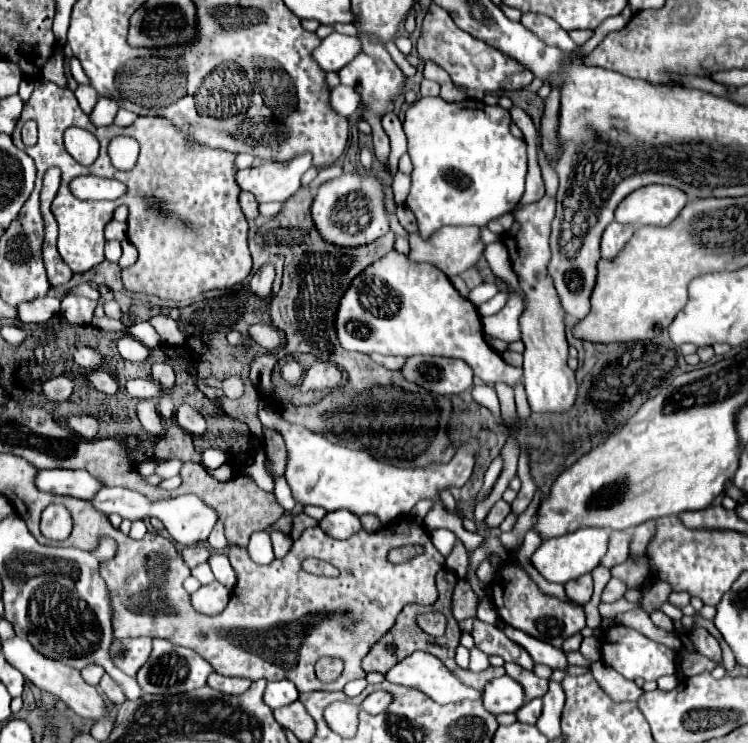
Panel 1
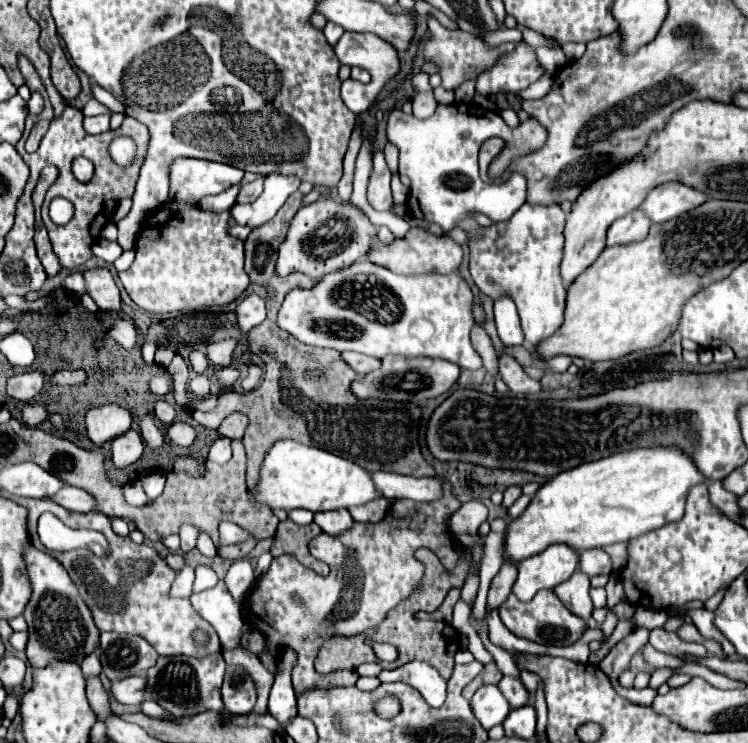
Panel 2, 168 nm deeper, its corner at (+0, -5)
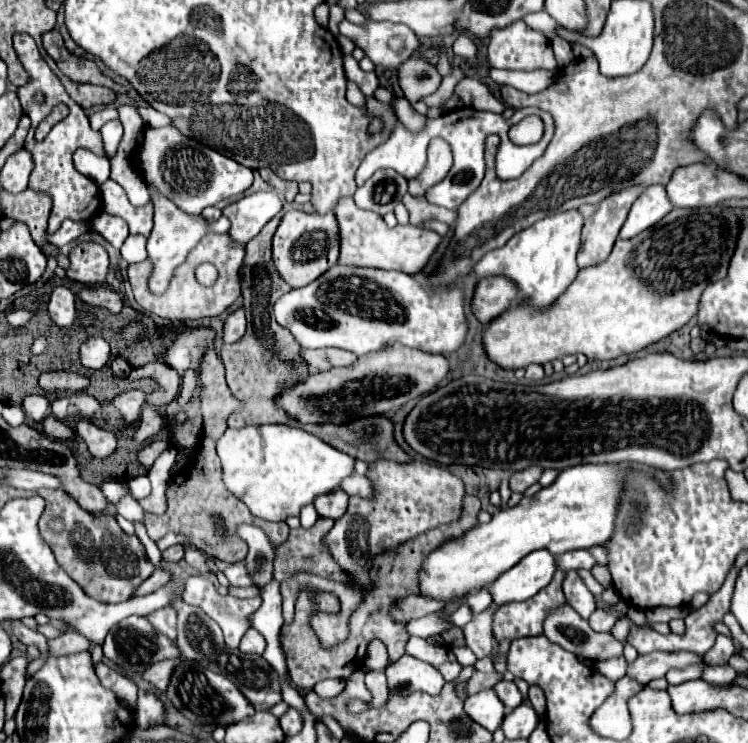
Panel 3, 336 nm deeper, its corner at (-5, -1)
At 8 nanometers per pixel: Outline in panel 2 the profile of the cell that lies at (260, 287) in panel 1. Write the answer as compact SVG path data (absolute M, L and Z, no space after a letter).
M251 294L237 306L235 314L237 314L239 330L249 332L253 326L257 326L265 320L265 302L259 294Z

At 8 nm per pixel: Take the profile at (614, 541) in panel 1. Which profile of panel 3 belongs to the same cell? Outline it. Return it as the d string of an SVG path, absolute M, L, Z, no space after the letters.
M574 550L566 552L562 558L558 558L558 568L568 572L568 570L592 570L596 566L596 558L588 550Z

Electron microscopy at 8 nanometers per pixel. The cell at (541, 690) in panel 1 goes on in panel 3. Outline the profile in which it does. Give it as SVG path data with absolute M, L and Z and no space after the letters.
M502 680L500 684L494 686L494 690L498 692L498 696L502 698L502 702L504 702L504 706L506 706L508 710L514 710L516 706L522 704L522 694L520 694L520 690L516 688L514 682Z

